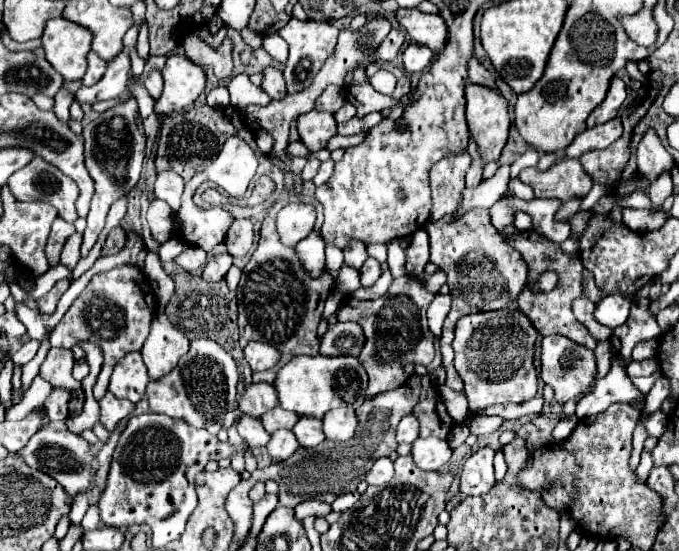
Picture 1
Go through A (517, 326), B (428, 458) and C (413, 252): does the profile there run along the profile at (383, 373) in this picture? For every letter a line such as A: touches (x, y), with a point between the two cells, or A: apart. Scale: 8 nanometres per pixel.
A: apart
B: apart
C: touches (411, 275)

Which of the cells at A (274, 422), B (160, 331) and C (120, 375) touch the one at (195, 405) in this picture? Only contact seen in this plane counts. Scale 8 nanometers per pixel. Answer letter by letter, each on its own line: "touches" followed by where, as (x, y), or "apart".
A: apart
B: touches (174, 366)
C: touches (147, 388)

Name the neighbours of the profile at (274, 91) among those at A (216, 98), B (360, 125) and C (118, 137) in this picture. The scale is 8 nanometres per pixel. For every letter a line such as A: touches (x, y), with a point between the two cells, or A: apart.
A: apart
B: apart
C: apart

